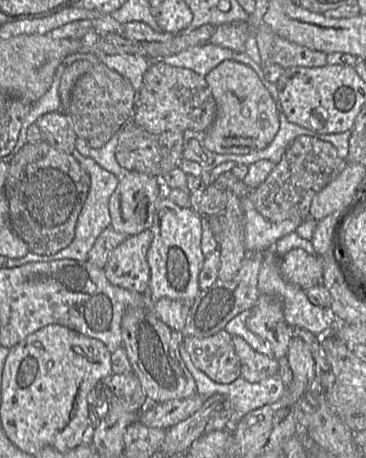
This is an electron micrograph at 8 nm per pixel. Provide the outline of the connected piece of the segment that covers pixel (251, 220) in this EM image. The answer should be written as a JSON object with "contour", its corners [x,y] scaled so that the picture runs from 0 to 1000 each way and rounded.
{"contour":[[[658,432],[669,491],[669,544],[678,552],[721,550],[776,515],[806,507],[831,483],[801,476],[765,487],[730,483],[683,432]]]}

